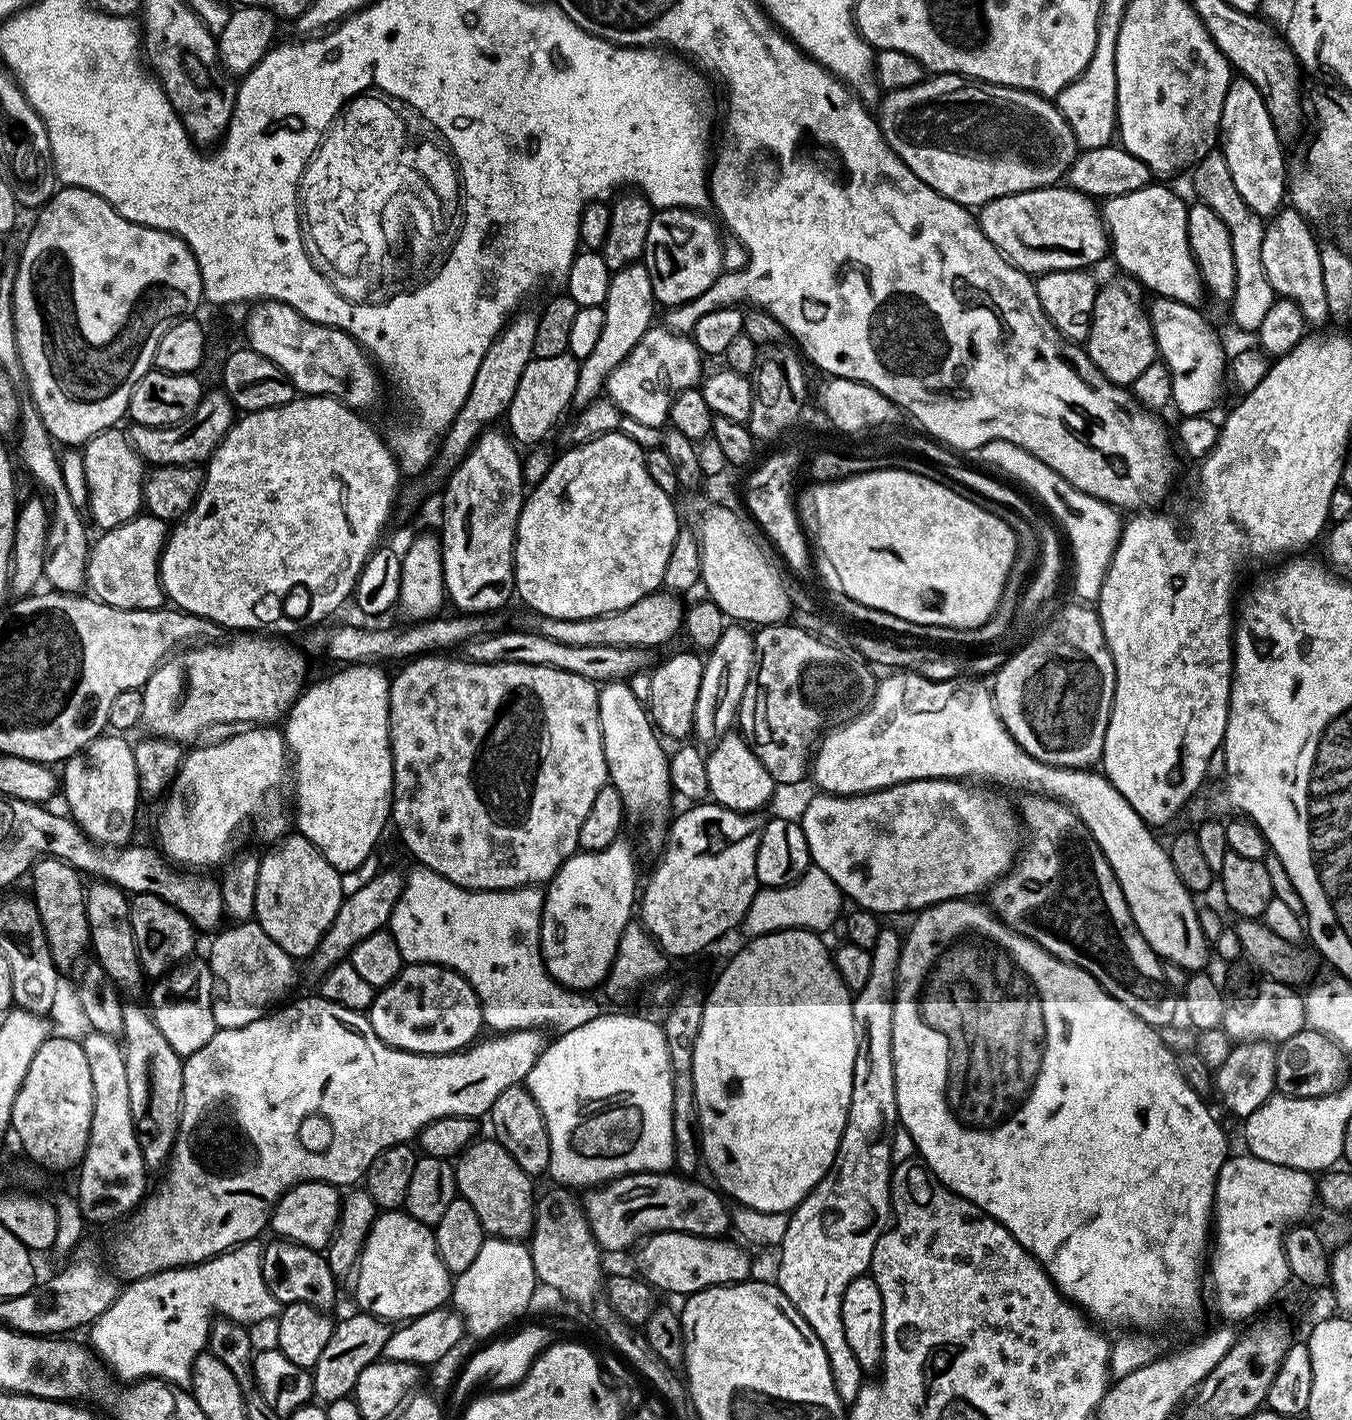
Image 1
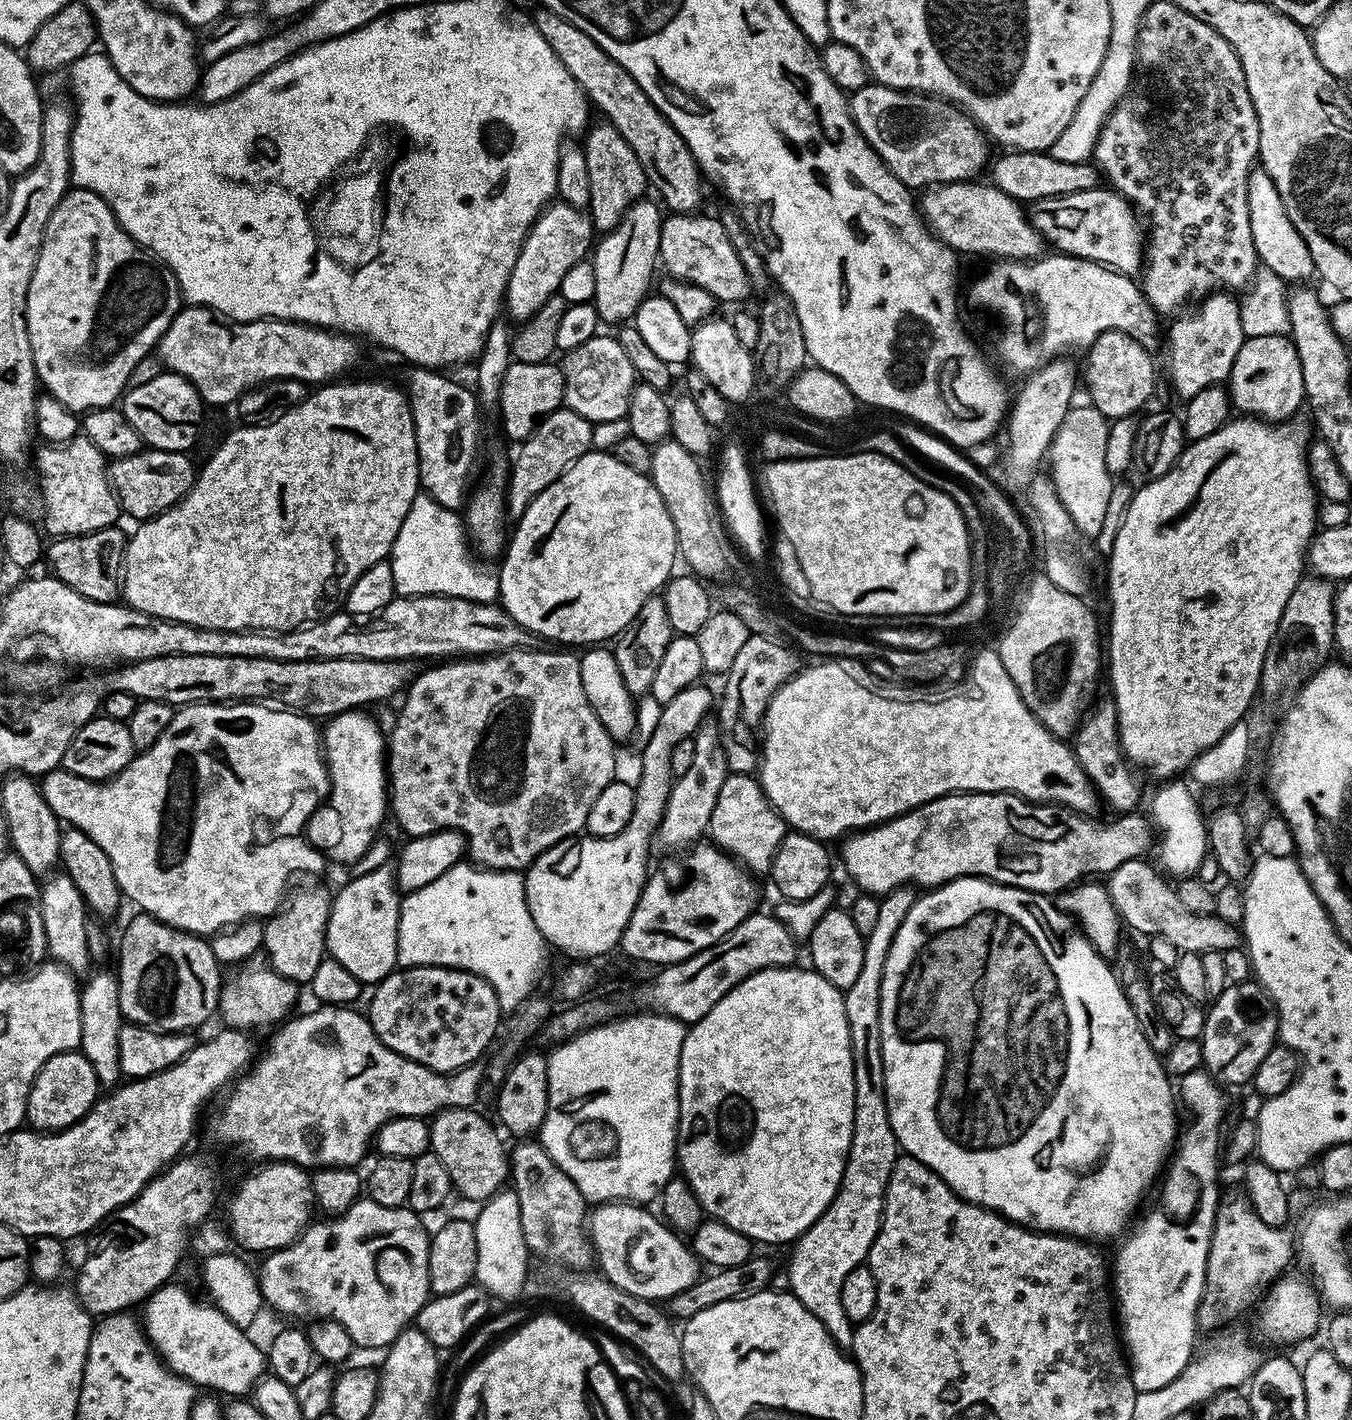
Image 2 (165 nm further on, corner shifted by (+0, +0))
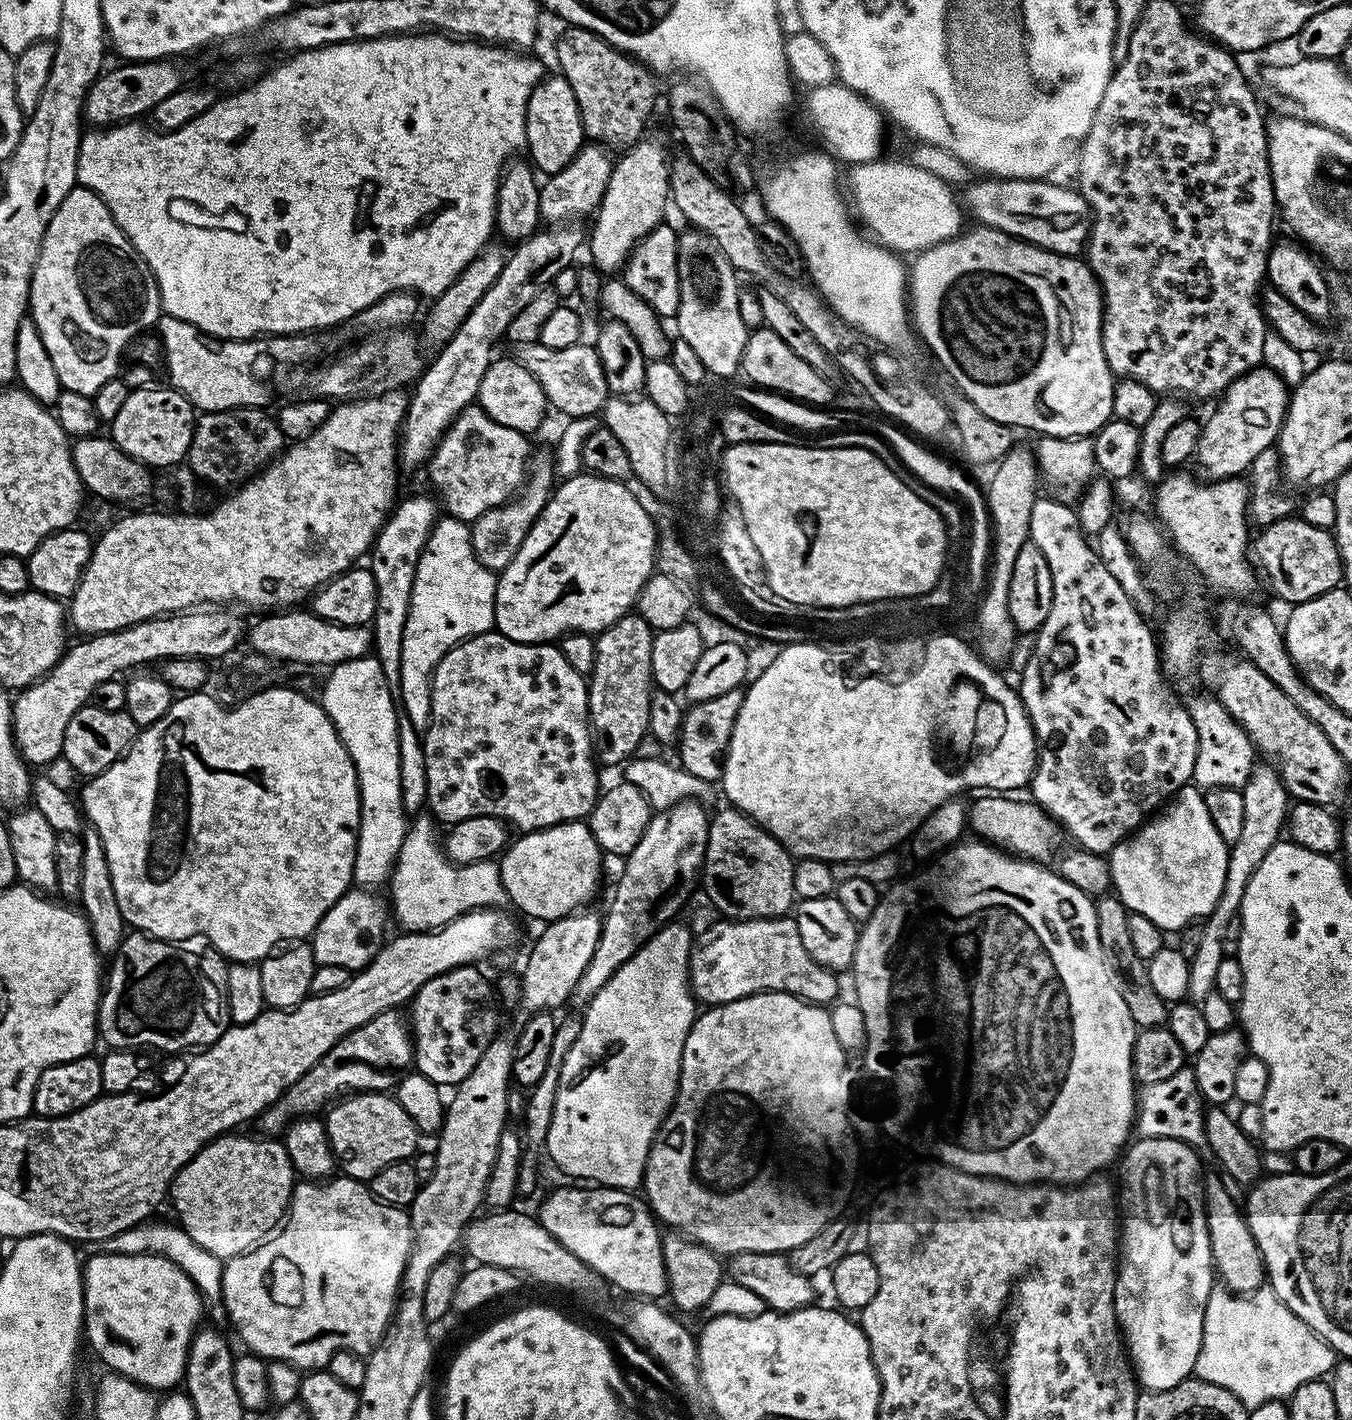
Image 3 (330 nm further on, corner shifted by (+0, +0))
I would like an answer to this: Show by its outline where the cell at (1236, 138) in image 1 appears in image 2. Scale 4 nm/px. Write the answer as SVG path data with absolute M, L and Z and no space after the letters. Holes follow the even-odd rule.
M1253 170L1250 174L1246 198L1250 206L1250 234L1254 238L1254 250L1256 251L1257 261L1263 267L1272 270L1280 280L1285 282L1291 282L1291 280L1300 280L1296 282L1307 281L1304 279L1308 275L1311 277L1314 272L1310 250L1306 246L1306 242L1302 242L1302 234L1298 234L1298 230L1294 230L1294 222L1290 222L1290 218L1286 214L1286 206L1282 206L1282 198L1278 198L1278 190L1275 189L1274 182L1264 171Z

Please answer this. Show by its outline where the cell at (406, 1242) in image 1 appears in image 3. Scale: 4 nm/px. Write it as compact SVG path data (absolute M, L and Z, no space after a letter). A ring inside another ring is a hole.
M343 1174L323 1182L300 1182L292 1189L292 1200L288 1203L286 1219L279 1231L271 1238L257 1243L256 1247L250 1249L249 1252L243 1252L241 1256L231 1256L224 1261L222 1274L224 1310L228 1313L231 1327L236 1327L241 1342L248 1347L245 1349L268 1362L285 1360L287 1364L293 1364L295 1368L301 1370L320 1370L327 1366L336 1352L356 1352L359 1356L367 1357L388 1330L392 1314L396 1310L396 1302L400 1294L400 1280L404 1276L404 1267L408 1265L408 1255L411 1249L412 1221L409 1213L405 1209L395 1208L377 1200L367 1183L353 1180L352 1177Z

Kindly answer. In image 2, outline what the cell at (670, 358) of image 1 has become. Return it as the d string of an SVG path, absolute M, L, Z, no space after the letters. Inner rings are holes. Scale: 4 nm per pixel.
M598 334L590 342L582 342L574 351L563 357L564 404L570 410L582 414L593 425L623 421L628 414L632 389L638 383L636 367L626 358L619 339L615 335Z

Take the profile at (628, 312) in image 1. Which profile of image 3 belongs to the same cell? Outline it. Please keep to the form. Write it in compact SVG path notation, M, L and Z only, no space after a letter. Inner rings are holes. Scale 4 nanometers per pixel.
M642 138L638 143L632 145L613 163L610 182L607 183L606 193L597 208L593 219L594 226L588 234L588 248L592 256L591 263L604 274L616 274L621 271L632 250L645 237L663 223L665 219L666 206L669 207L671 197L671 163L663 146L656 140Z

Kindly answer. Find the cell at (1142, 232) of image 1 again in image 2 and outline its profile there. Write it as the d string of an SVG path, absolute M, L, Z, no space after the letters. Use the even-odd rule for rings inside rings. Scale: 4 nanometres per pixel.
M1097 186L1086 191L1076 191L1074 194L1036 200L1031 203L1028 213L1029 220L1031 220L1037 232L1043 236L1047 243L1051 238L1054 238L1056 240L1054 248L1063 255L1076 256L1080 260L1092 260L1097 264L1103 264L1105 267L1125 274L1139 273L1143 267L1146 238L1139 215L1124 196L1118 195L1112 189ZM1086 208L1088 208L1088 212L1076 228L1076 210L1086 210Z

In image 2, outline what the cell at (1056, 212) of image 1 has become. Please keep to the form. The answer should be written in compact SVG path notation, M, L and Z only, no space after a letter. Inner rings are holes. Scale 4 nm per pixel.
M959 180L958 182L954 182L953 184L937 184L935 186L929 187L927 191L923 193L924 197L919 197L918 207L924 217L924 223L931 228L932 233L940 239L940 241L944 244L949 244L952 248L952 251L957 254L963 254L963 252L973 252L976 256L992 256L988 258L999 258L1001 260L1034 260L1037 259L1045 251L1046 241L1041 236L1035 226L1032 224L1031 220L1029 220L1029 213L1026 211L1025 205L1021 203L1021 201L1015 200L1014 198L1010 198L1006 194L1002 194L1002 190L998 190L991 182L984 182L984 184L980 184L981 182L973 182L970 180Z

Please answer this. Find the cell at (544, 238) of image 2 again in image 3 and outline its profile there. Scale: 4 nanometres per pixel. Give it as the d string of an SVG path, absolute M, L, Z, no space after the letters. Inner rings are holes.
M585 143L570 162L570 166L558 170L558 174L547 177L539 185L541 221L549 225L559 225L561 222L572 222L582 218L578 216L584 216L587 212L595 213L603 200L603 194L606 193L607 183L610 182L613 163L613 153L605 145Z

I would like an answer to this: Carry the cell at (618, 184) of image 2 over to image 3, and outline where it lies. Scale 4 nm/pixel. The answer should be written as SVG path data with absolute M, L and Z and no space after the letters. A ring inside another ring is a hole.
M575 26L565 29L556 40L558 72L570 82L574 98L578 98L585 137L612 150L631 148L645 135L644 123L656 104L657 77L651 68L632 59L628 53L619 52L598 34Z

